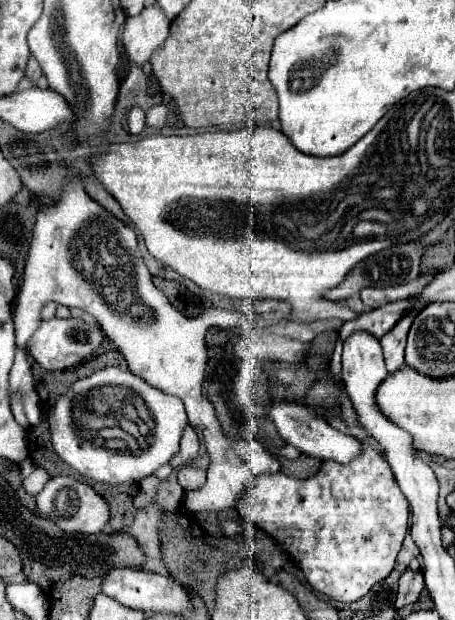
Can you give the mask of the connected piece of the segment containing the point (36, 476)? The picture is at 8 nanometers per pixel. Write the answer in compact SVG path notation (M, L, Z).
M36 468L28 478L24 478L24 488L28 494L38 496L38 492L44 488L44 484L50 480L48 472L44 468Z

